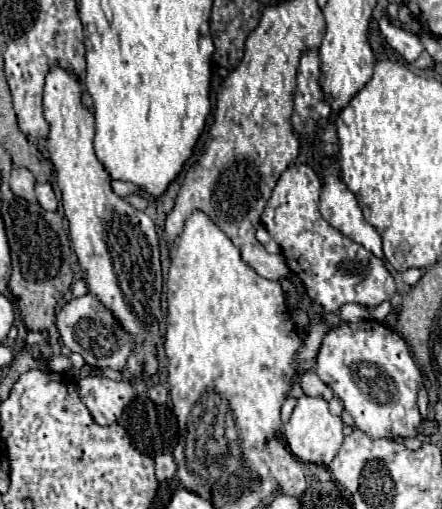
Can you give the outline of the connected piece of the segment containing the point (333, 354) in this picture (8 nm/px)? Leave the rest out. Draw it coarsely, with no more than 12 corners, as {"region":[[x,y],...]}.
{"region":[[377,320],[341,322],[315,366],[369,438],[417,436],[423,382]]}

